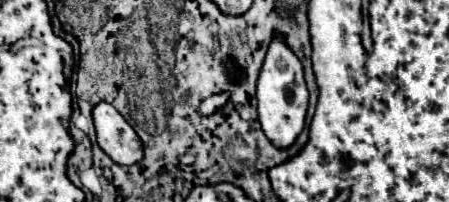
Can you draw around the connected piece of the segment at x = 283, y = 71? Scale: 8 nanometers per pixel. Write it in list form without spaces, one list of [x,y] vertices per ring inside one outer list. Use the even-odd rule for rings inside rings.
[[[277,35],[267,51],[267,57],[261,67],[259,81],[257,81],[261,129],[277,149],[289,149],[295,143],[297,135],[303,131],[305,113],[307,113],[307,97],[309,95],[307,95],[307,87],[305,87],[305,79],[303,79],[301,61],[285,45],[283,37]]]

